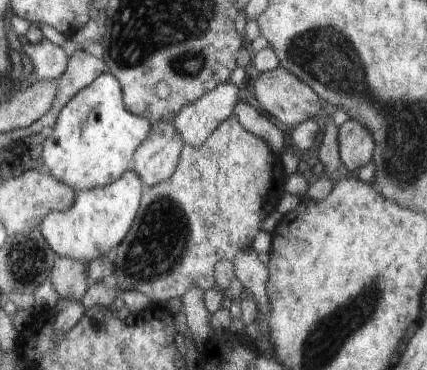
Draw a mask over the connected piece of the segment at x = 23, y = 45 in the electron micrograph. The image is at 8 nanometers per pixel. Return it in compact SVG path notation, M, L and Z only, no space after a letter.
M43 38L38 43L30 43L26 40L19 40L16 53L19 56L25 52L29 60L33 63L33 75L36 80L53 80L56 81L62 76L67 68L67 54L63 49L48 39Z

